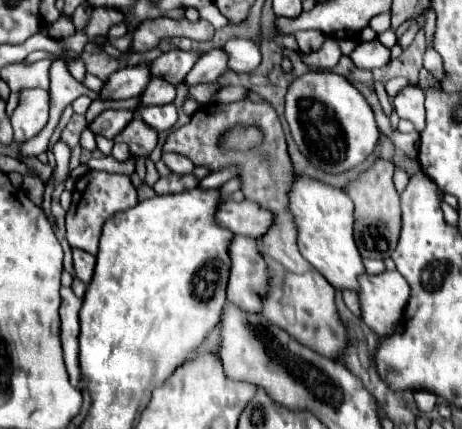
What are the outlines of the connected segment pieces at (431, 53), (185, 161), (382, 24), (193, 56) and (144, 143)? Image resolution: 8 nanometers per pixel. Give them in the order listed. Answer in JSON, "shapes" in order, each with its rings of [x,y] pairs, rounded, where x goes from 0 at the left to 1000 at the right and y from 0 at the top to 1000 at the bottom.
{"shapes":[[[[924,117],[924,121],[920,121],[920,135],[916,135],[916,154],[920,154],[946,186],[959,186],[959,182],[963,182],[959,135],[955,135],[950,121],[942,121],[942,117]]],[[[353,359],[353,378],[379,406],[413,406],[422,392],[418,378],[396,359]]],[[[820,33],[820,37],[807,37],[803,51],[799,51],[799,65],[812,70],[812,79],[825,79],[833,70],[842,70],[842,33]]],[[[366,117],[348,126],[335,145],[327,145],[327,182],[353,182],[366,196],[383,200],[400,186],[405,168],[418,159],[422,140],[431,135],[426,121],[396,121],[396,117]]],[[[292,270],[271,298],[266,308],[249,322],[249,331],[271,331],[284,350],[288,364],[323,364],[327,350],[340,336],[340,308],[318,294],[301,270]]]]}

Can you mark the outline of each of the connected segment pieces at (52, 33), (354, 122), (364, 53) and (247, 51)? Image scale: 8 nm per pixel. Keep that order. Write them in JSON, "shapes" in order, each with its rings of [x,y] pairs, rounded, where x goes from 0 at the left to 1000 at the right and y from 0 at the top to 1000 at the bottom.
{"shapes":[[[[132,37],[121,51],[104,58],[104,82],[110,89],[145,89],[162,77],[162,63],[143,37]]],[[[673,163],[630,191],[617,233],[630,317],[682,387],[729,406],[790,378],[807,354],[820,322],[807,252],[747,177],[716,163]]],[[[820,93],[777,98],[773,112],[760,121],[760,140],[773,159],[790,159],[790,163],[829,159],[842,145],[842,117]]],[[[500,89],[483,112],[496,126],[496,159],[509,168],[548,168],[565,149],[561,103],[517,98],[517,89]]]]}

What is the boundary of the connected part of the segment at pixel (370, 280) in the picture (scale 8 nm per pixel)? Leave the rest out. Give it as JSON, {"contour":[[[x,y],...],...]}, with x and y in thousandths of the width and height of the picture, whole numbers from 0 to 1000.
{"contour":[[[859,629],[777,643],[781,741],[820,783],[846,779],[864,755],[881,695],[885,662]]]}

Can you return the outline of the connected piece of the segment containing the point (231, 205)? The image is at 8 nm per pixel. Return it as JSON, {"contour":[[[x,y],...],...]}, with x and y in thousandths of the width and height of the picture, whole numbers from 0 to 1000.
{"contour":[[[487,466],[474,476],[465,494],[465,513],[474,527],[500,536],[504,545],[543,550],[543,555],[561,555],[565,545],[574,545],[574,536],[587,522],[587,508],[591,503],[582,490],[539,466],[526,471]]]}

